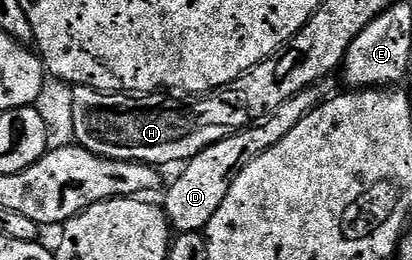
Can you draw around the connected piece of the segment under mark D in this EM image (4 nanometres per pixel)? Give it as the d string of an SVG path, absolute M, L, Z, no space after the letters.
M311 87L300 91L288 103L281 105L275 113L270 114L265 121L258 122L257 125L251 125L248 129L240 129L231 132L229 137L221 137L218 141L212 142L204 151L200 151L192 160L185 162L182 174L175 179L165 190L166 201L164 208L166 216L170 218L170 224L178 233L196 233L205 230L206 225L220 211L220 205L228 195L236 175L248 163L272 147L280 143L282 139L302 119L307 117L312 110L320 103L319 90Z

